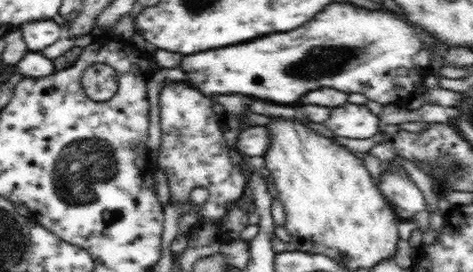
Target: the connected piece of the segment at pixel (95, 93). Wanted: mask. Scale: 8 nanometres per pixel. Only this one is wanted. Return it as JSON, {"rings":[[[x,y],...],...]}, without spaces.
{"rings":[[[91,65],[82,76],[86,96],[93,101],[109,101],[117,89],[118,74],[109,65]]]}

